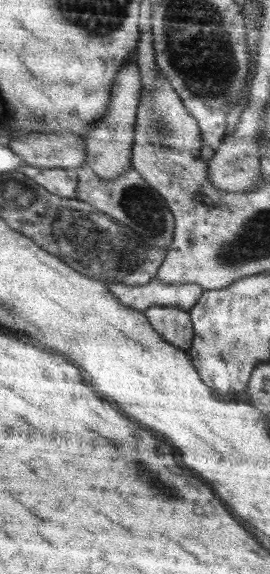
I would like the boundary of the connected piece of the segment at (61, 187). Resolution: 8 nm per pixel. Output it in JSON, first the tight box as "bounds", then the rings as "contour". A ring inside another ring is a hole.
{"bounds":[20,162,80,199],"contour":[[[25,162],[20,170],[30,175],[30,179],[37,181],[54,195],[62,195],[70,199],[76,198],[77,184],[80,182],[78,168],[41,168],[30,166]]]}

